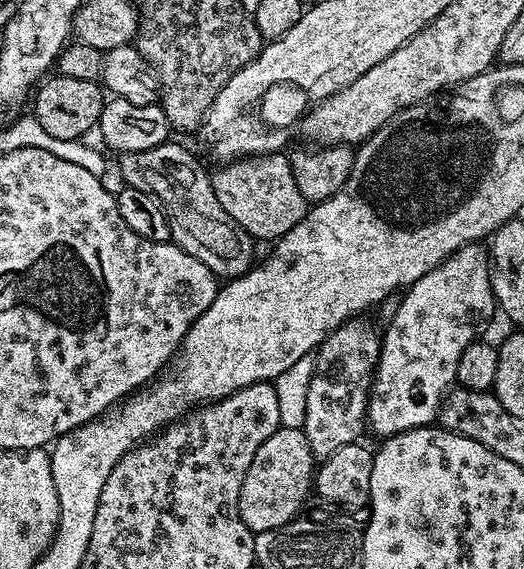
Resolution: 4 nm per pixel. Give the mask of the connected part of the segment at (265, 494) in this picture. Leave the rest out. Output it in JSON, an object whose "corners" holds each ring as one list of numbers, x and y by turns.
{"corners":[[279,427,275,430,275,434,271,434,271,438,267,438,267,442,263,442,263,446,259,446,259,450,255,450,255,458,251,458,251,466,247,466,247,474,243,478,243,486,239,490,239,514,254,534,281,528,297,519,299,513,304,509,301,507,304,506,309,492,311,496,314,484,315,457,304,431,300,428]]}

